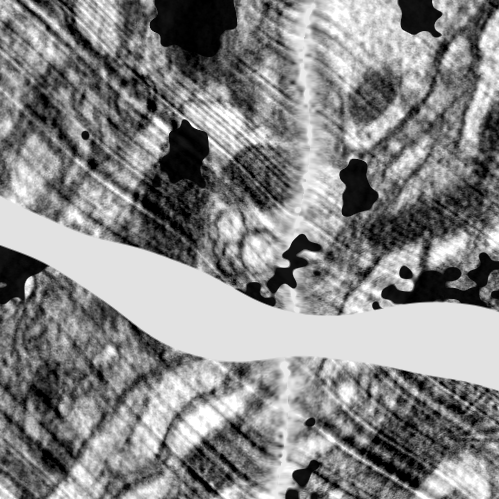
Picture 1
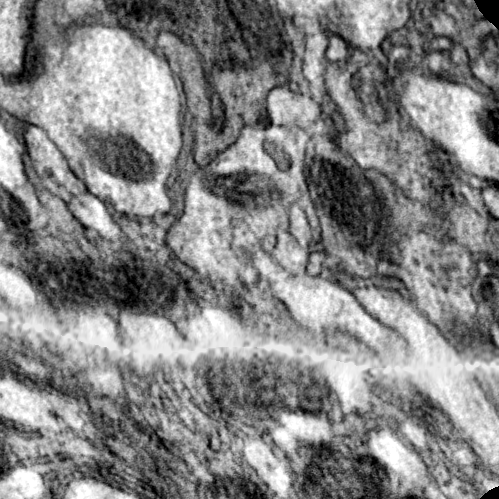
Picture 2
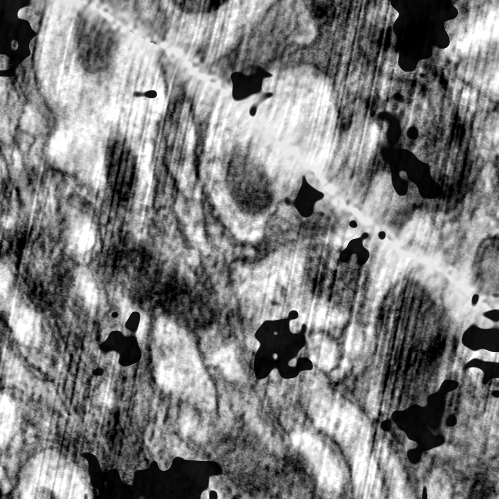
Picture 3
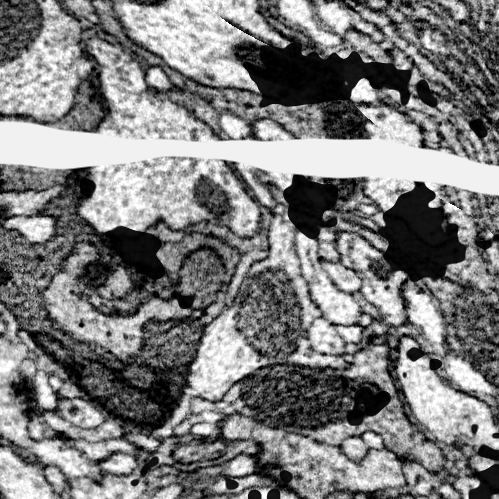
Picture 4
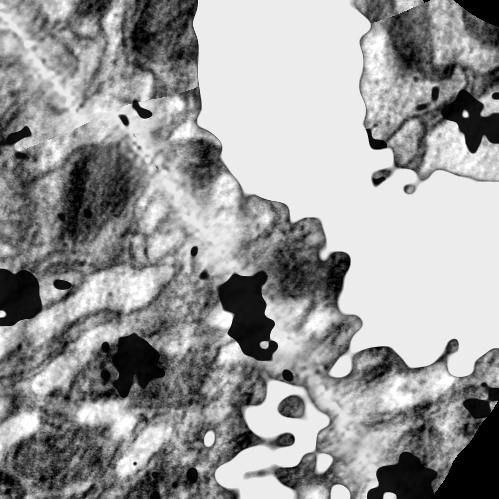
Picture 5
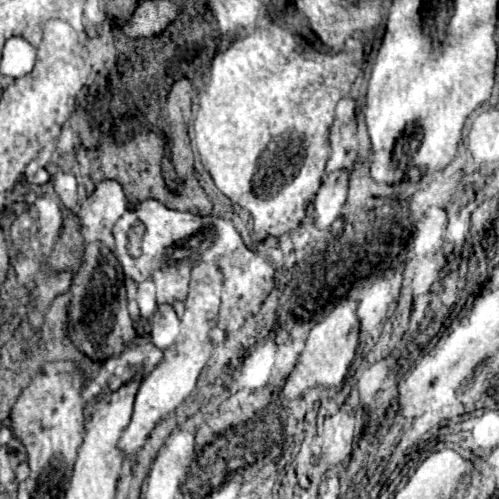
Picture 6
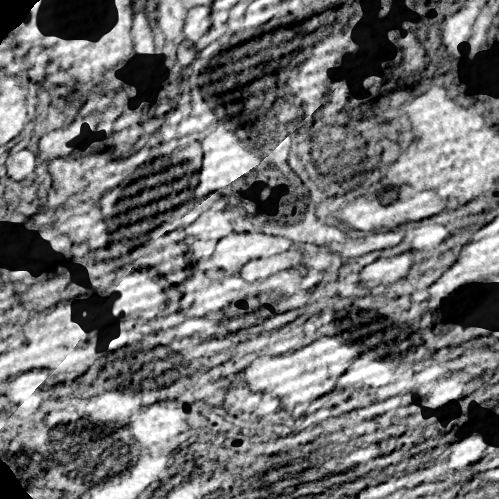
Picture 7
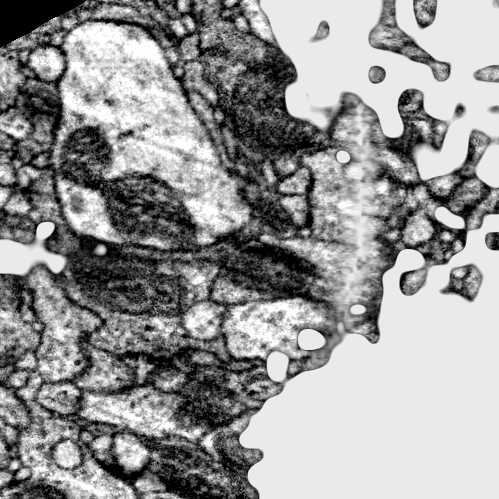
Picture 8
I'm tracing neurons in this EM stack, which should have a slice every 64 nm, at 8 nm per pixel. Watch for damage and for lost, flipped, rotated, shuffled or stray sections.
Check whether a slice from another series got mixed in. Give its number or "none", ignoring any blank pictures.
8

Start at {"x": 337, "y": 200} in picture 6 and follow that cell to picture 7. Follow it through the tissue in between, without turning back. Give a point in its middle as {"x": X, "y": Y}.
{"x": 386, "y": 271}

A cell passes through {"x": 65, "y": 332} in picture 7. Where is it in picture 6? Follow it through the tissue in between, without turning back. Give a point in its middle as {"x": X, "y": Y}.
{"x": 162, "y": 391}

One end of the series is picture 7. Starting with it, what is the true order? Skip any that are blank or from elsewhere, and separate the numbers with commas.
7, 4, 1, 3, 5, 2, 6

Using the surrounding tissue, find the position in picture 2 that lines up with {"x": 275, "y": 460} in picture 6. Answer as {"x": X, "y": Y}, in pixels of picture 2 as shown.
{"x": 230, "y": 410}

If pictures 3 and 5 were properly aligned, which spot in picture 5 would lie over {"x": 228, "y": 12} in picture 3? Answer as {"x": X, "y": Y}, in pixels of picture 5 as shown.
{"x": 452, "y": 22}

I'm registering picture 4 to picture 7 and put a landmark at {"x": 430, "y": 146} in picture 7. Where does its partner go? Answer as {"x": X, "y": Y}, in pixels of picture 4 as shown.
{"x": 153, "y": 187}

